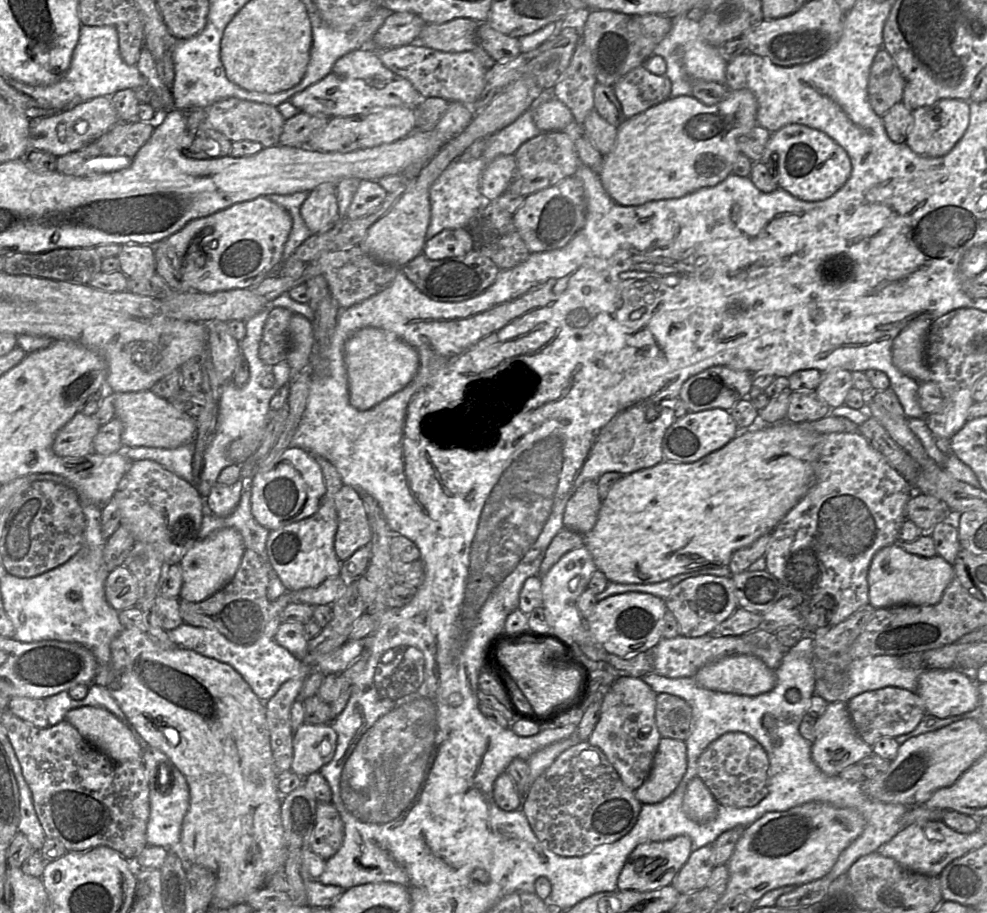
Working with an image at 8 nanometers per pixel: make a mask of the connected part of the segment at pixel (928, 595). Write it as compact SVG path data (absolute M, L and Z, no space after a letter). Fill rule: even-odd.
M894 543L879 550L871 560L867 577L869 603L876 609L898 605L934 605L955 577L953 565L939 555L921 557L906 552L900 543Z

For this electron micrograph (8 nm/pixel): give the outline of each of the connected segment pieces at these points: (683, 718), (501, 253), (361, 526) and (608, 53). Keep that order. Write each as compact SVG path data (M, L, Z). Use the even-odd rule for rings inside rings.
M657 694L655 723L662 738L685 741L694 727L692 708L678 696Z
M485 203L472 217L467 229L472 235L474 248L490 258L500 270L507 270L520 265L531 254L515 228L513 214L500 208L496 203Z
M343 485L335 495L338 526L334 538L337 558L343 562L370 543L372 530L365 504L357 489Z
M589 10L583 20L582 41L591 52L597 83L613 87L629 71L645 64L671 28L672 19L665 15Z

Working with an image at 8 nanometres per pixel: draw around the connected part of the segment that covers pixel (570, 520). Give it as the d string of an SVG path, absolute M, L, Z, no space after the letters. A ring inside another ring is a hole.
M585 481L566 504L563 527L586 535L595 526L601 502L596 481Z

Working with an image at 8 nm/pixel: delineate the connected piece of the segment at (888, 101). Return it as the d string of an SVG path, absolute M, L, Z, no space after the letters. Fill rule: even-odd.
M880 49L870 68L868 96L871 108L880 117L902 101L905 80L886 49Z

